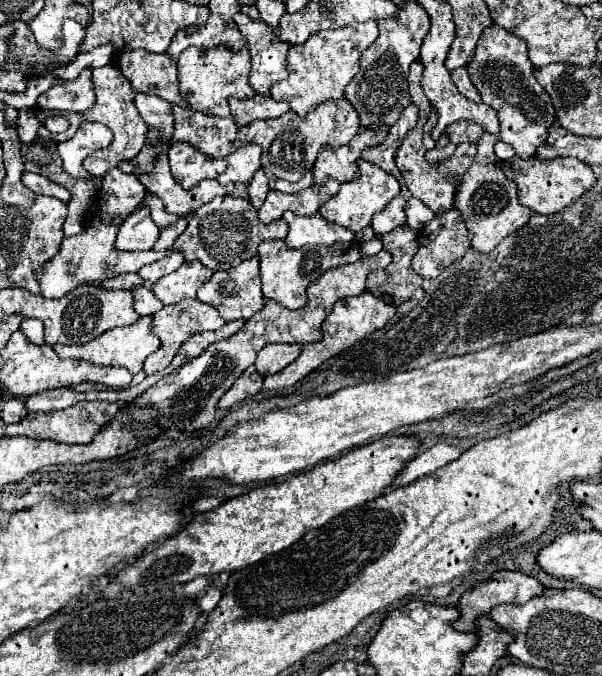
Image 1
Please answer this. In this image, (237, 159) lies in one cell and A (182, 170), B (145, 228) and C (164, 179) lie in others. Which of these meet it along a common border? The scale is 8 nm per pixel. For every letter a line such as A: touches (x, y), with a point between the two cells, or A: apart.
A: touches (224, 170)
B: apart
C: touches (221, 183)

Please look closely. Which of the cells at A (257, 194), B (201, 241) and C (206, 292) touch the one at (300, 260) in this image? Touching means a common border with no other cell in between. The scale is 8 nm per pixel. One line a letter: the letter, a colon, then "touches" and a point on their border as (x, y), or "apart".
A: apart
B: touches (268, 240)
C: touches (260, 277)

